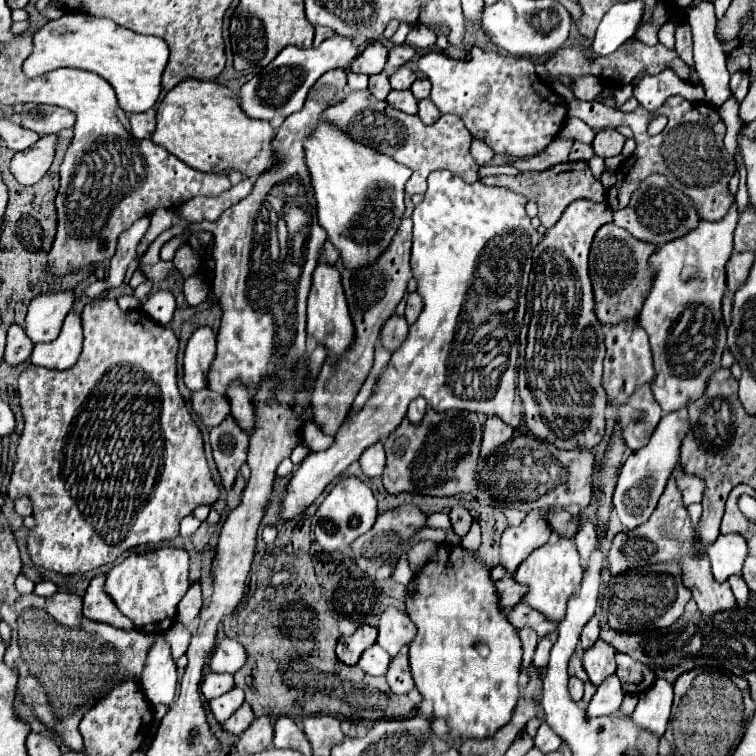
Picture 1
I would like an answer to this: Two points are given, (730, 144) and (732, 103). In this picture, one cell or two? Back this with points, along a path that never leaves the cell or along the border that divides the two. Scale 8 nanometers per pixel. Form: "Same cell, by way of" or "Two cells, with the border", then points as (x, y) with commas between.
Same cell, by way of (733, 124)

